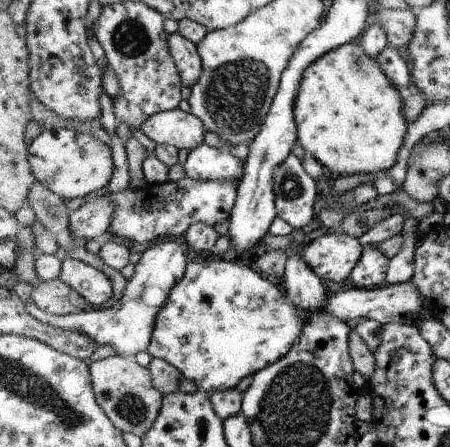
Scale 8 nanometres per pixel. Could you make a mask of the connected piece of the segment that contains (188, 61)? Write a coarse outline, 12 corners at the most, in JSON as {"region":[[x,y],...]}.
{"region":[[178,32],[168,35],[183,86],[203,72],[198,46]]}

